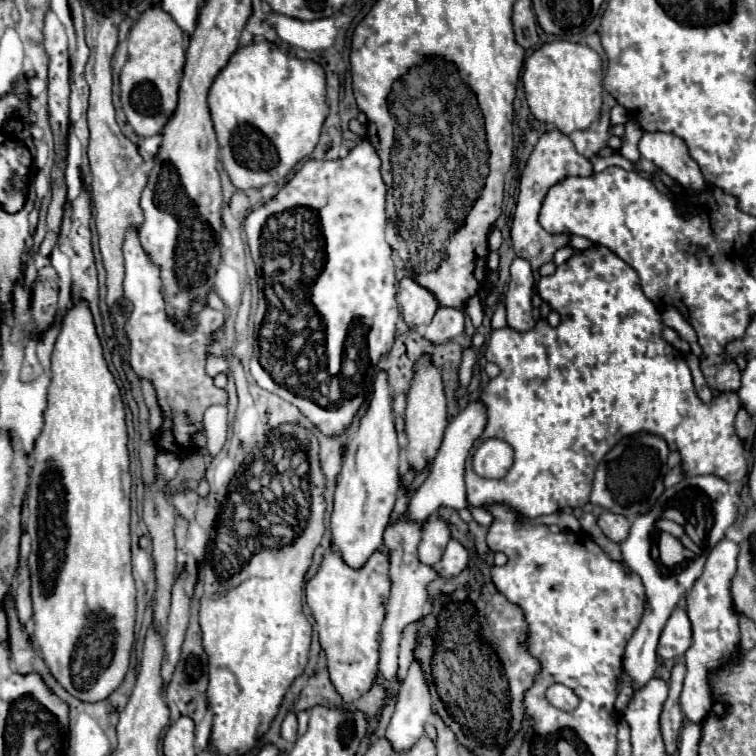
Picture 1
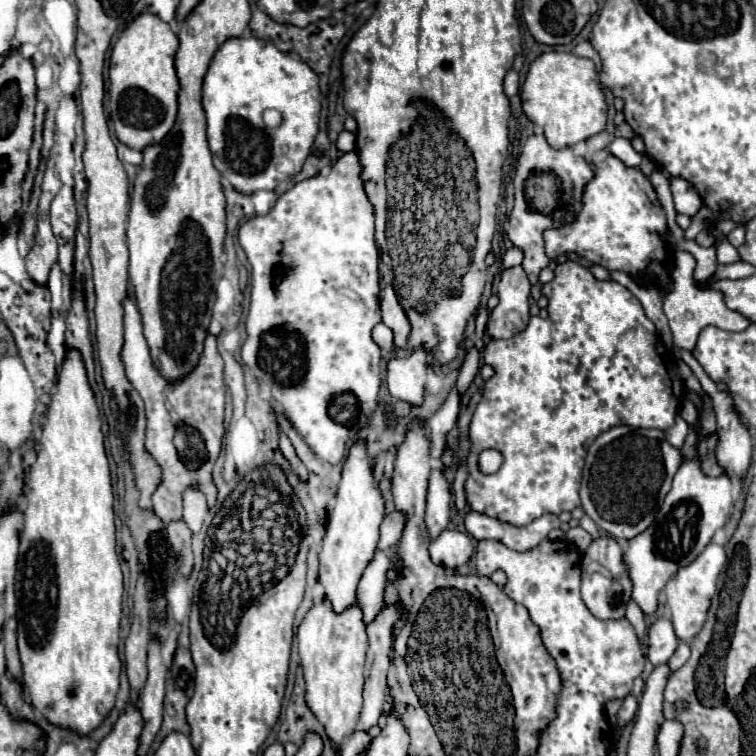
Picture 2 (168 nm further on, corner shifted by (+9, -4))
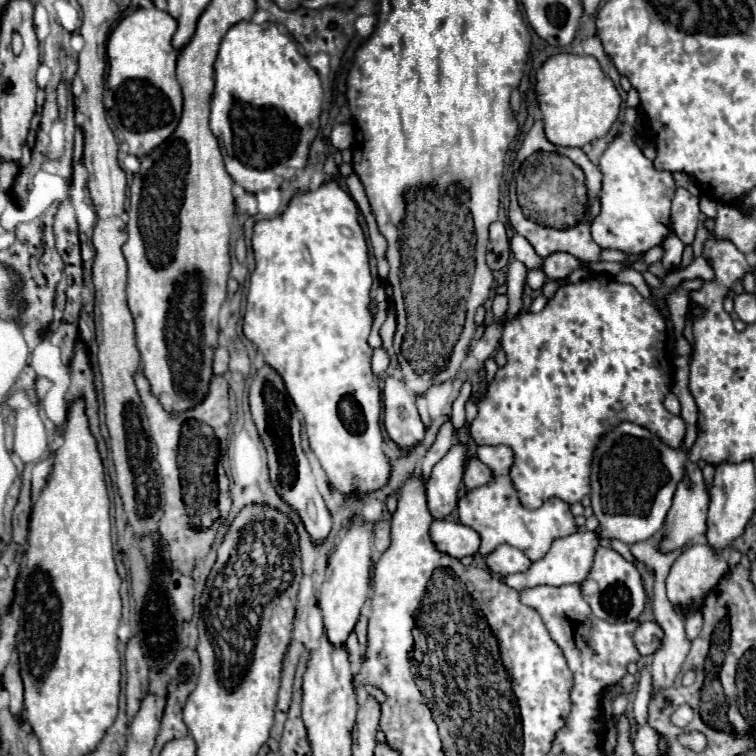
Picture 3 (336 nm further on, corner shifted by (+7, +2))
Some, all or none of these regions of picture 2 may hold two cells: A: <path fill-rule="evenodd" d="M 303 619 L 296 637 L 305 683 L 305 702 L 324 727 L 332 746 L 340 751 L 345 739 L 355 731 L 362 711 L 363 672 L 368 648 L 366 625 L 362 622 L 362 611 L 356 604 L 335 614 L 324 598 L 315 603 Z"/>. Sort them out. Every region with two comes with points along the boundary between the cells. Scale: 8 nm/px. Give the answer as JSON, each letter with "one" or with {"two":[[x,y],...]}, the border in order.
{"A":"one"}

